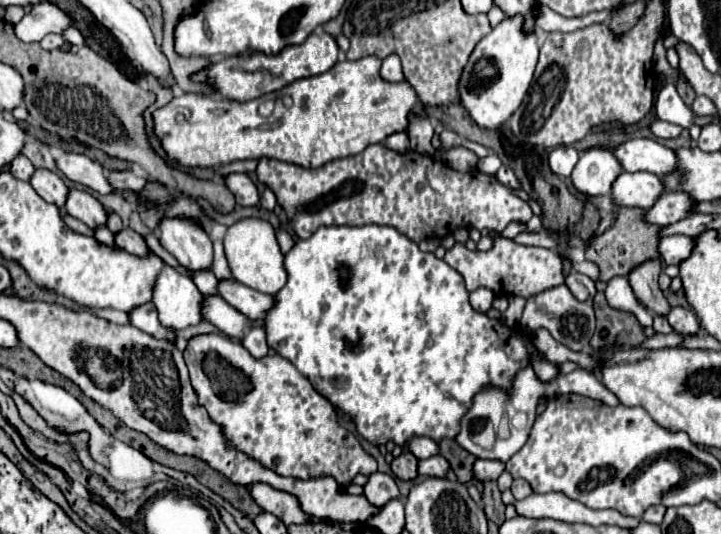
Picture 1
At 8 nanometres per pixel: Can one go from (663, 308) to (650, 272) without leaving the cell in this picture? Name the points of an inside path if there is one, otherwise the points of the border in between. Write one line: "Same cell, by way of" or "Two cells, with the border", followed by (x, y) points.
Same cell, by way of (654, 290)

